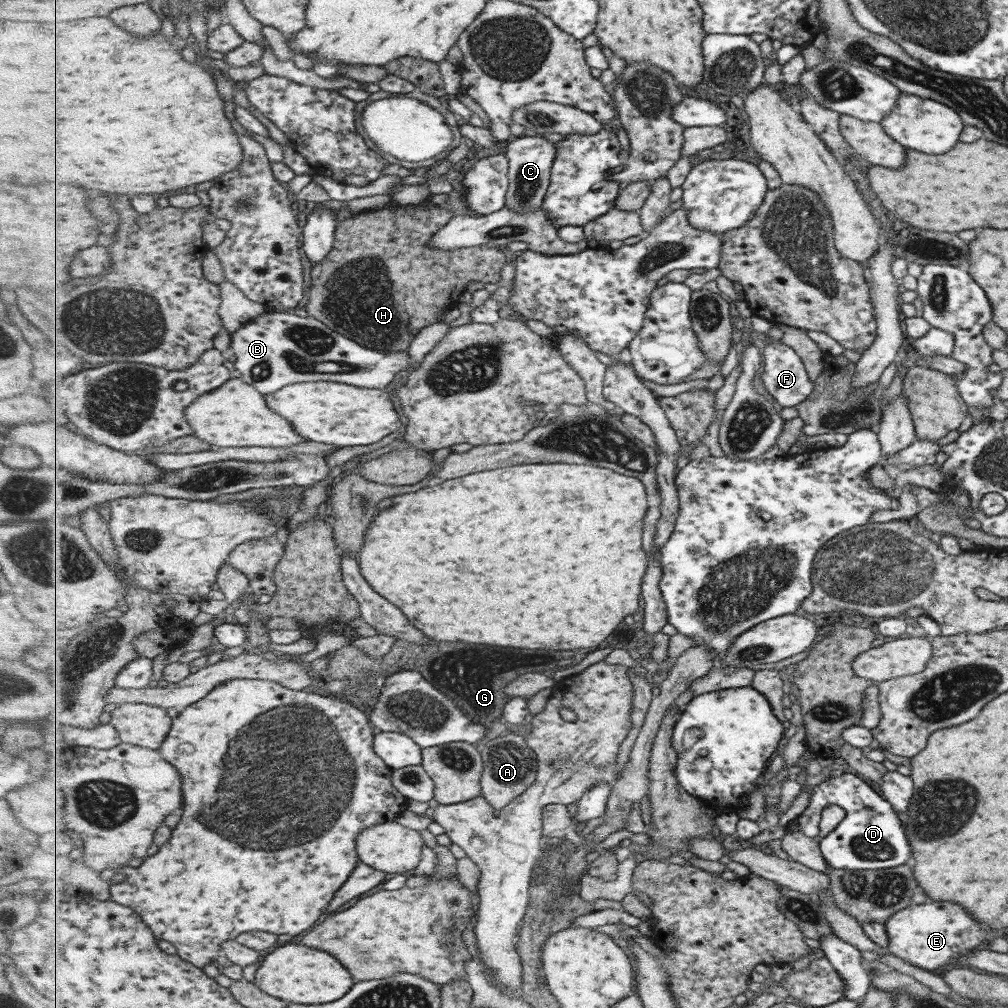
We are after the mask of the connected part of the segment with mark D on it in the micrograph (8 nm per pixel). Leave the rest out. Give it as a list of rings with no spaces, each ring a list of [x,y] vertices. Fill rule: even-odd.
[[[833,773],[813,788],[813,798],[809,808],[789,824],[787,829],[805,831],[807,836],[817,839],[817,848],[830,869],[850,869],[857,871],[877,871],[905,865],[910,857],[909,843],[896,812],[880,796],[875,794],[857,776]],[[834,804],[843,809],[843,819],[825,836],[819,836],[819,814],[824,808]]]

